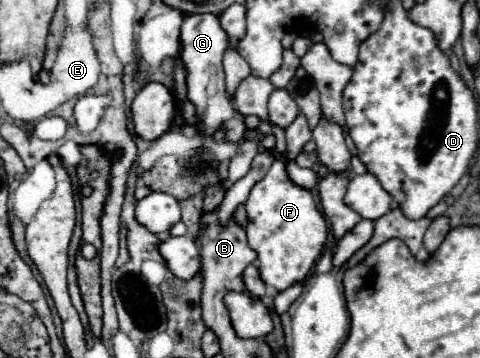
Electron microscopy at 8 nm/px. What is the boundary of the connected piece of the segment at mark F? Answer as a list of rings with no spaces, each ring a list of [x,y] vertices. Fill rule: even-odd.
[[[271,150],[274,165],[271,174],[267,174],[254,184],[250,196],[244,204],[248,214],[246,236],[250,248],[258,254],[258,270],[264,284],[276,288],[278,292],[290,288],[296,282],[302,282],[308,272],[314,268],[326,246],[326,220],[316,206],[316,200],[310,190],[296,186],[286,172],[286,164],[275,156]]]

